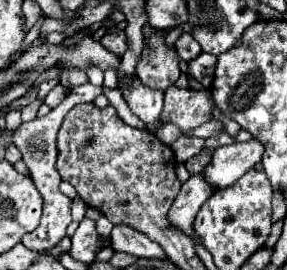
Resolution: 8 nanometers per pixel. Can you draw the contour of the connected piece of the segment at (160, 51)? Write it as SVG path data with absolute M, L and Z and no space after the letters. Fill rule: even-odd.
M164 33L144 37L144 51L136 65L138 79L152 89L166 89L180 77L180 57L164 43Z

